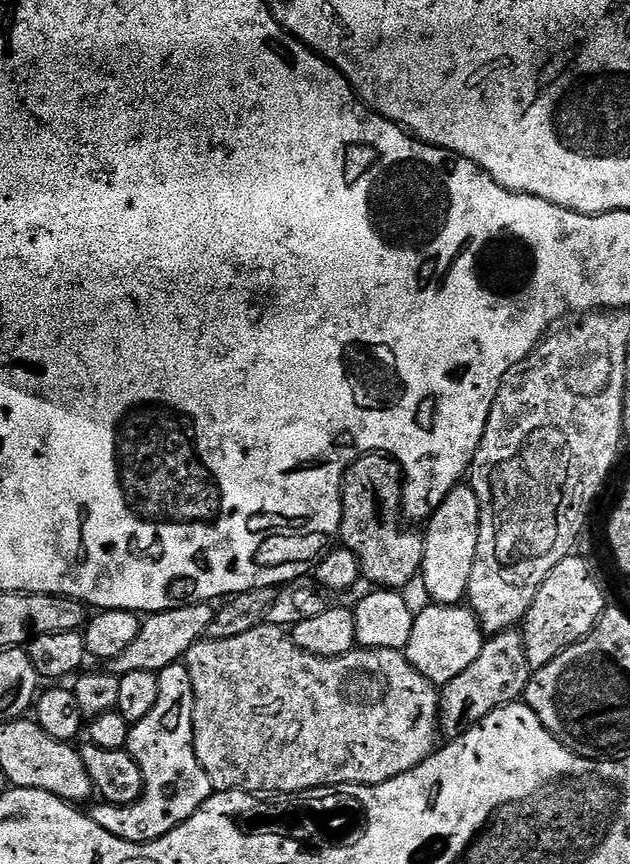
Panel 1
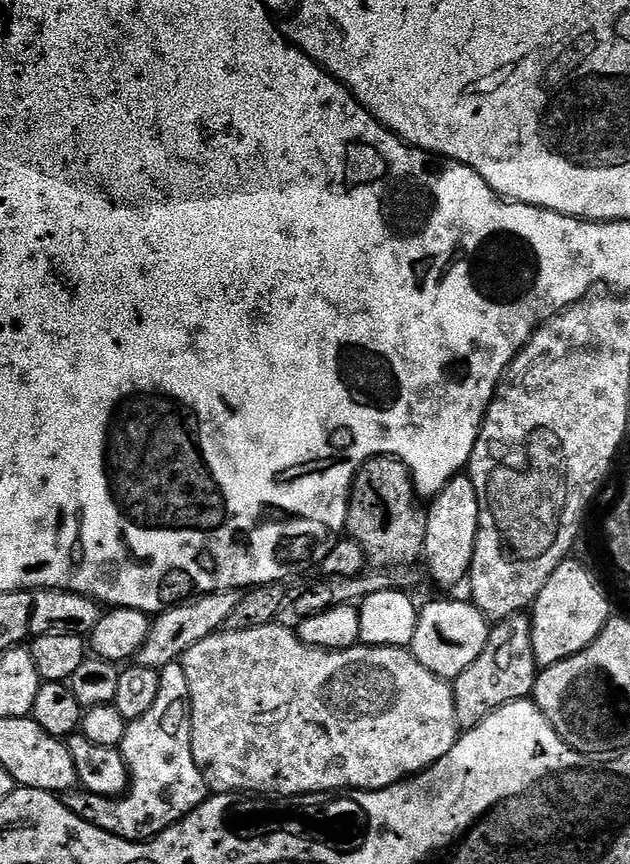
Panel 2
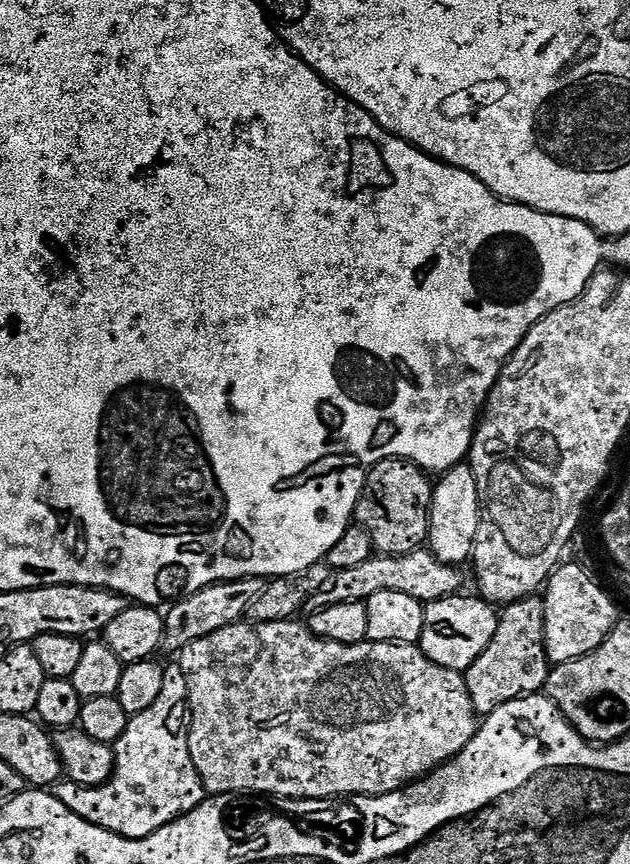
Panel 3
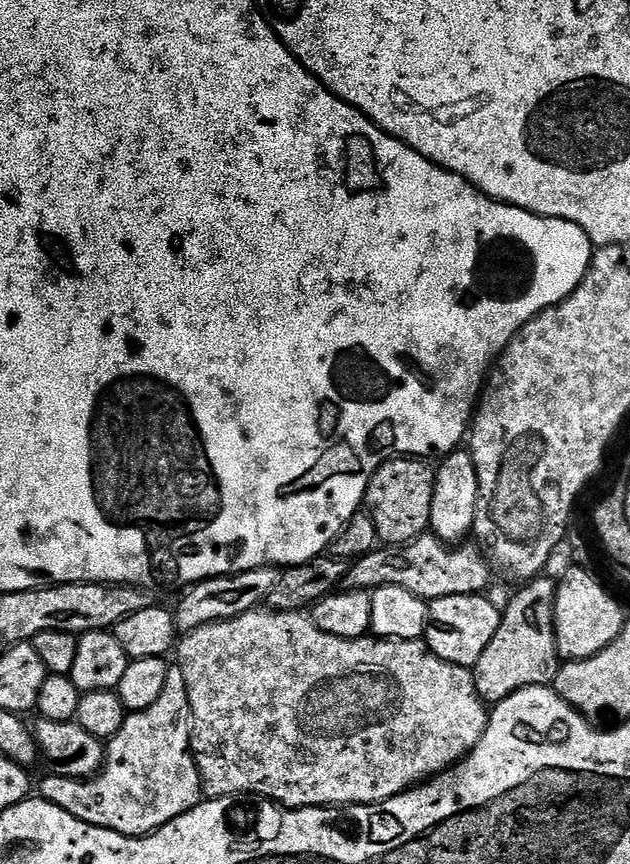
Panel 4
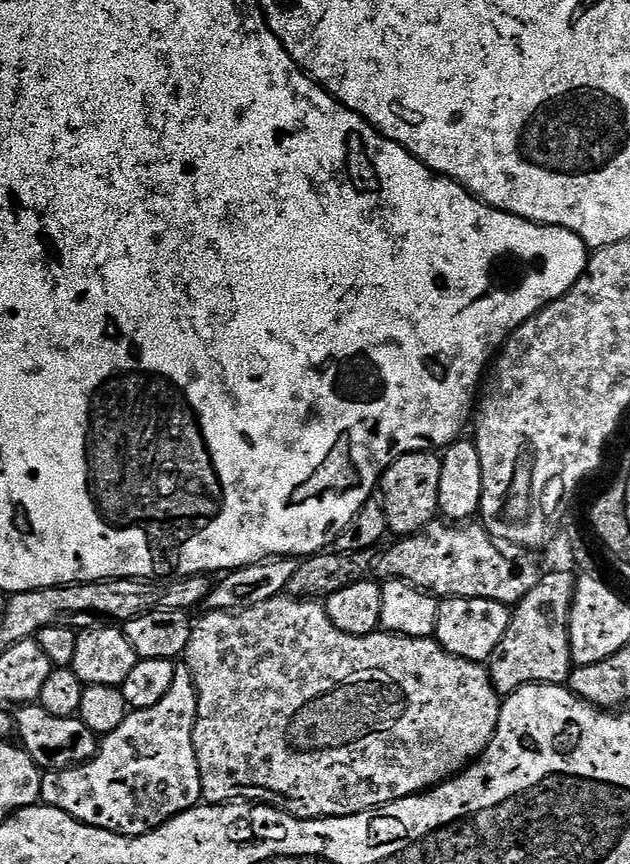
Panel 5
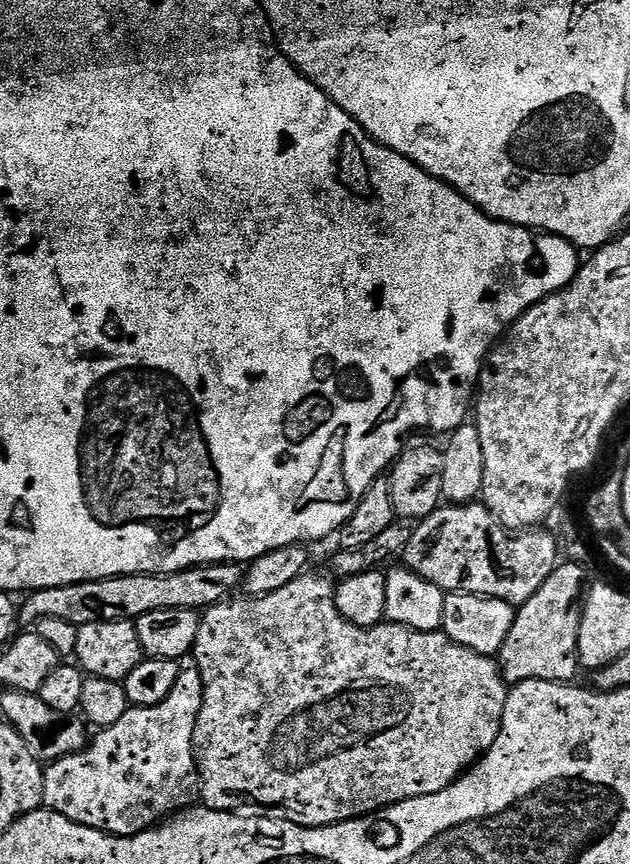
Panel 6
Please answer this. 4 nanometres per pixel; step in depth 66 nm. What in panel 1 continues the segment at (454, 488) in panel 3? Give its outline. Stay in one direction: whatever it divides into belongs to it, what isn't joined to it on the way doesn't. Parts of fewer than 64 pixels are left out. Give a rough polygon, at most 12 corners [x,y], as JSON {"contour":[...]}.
{"contour":[[456,485],[427,521],[428,600],[467,597],[478,550],[478,494]]}

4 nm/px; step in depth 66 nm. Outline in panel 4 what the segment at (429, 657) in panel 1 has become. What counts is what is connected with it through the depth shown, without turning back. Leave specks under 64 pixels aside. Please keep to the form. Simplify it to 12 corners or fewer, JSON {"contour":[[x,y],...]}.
{"contour":[[484,594],[431,601],[426,643],[475,669],[500,625]]}

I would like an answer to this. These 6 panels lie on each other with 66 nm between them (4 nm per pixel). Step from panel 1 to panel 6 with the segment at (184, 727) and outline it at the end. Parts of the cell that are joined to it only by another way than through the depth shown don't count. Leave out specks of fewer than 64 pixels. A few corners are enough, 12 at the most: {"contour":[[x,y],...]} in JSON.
{"contour":[[195,659],[44,768],[43,807],[137,836],[200,795]]}

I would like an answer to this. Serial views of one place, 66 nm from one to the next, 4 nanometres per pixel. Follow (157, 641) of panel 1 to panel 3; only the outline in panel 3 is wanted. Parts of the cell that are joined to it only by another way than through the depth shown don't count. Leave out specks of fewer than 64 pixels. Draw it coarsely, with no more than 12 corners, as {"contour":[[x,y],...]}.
{"contour":[[258,576],[223,580],[175,601],[163,647],[243,621],[262,594]]}

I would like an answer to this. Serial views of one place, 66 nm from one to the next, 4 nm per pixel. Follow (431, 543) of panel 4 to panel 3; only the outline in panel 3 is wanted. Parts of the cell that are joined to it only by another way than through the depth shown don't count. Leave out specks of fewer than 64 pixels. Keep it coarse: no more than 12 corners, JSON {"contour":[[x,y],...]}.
{"contour":[[430,550],[373,554],[333,571],[313,613],[362,604],[382,590],[427,606],[463,589],[459,567]]}

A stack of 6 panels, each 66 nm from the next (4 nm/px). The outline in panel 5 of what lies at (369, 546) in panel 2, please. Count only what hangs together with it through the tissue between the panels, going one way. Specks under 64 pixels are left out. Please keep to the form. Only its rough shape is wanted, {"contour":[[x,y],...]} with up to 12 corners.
{"contour":[[407,452],[378,496],[393,537],[413,536],[440,510],[442,462]]}

